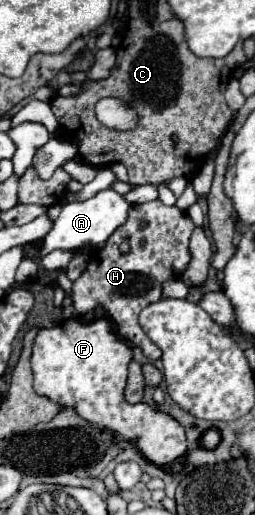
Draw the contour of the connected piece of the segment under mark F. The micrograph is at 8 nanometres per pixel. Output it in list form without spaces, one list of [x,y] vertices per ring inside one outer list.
[[[102,317],[92,323],[66,319],[52,329],[38,331],[32,353],[34,391],[66,409],[74,407],[78,415],[102,429],[120,433],[132,441],[154,465],[172,463],[176,457],[186,453],[186,431],[170,415],[152,409],[146,403],[126,403],[122,393],[126,387],[130,361],[130,347],[116,337],[108,319]]]

